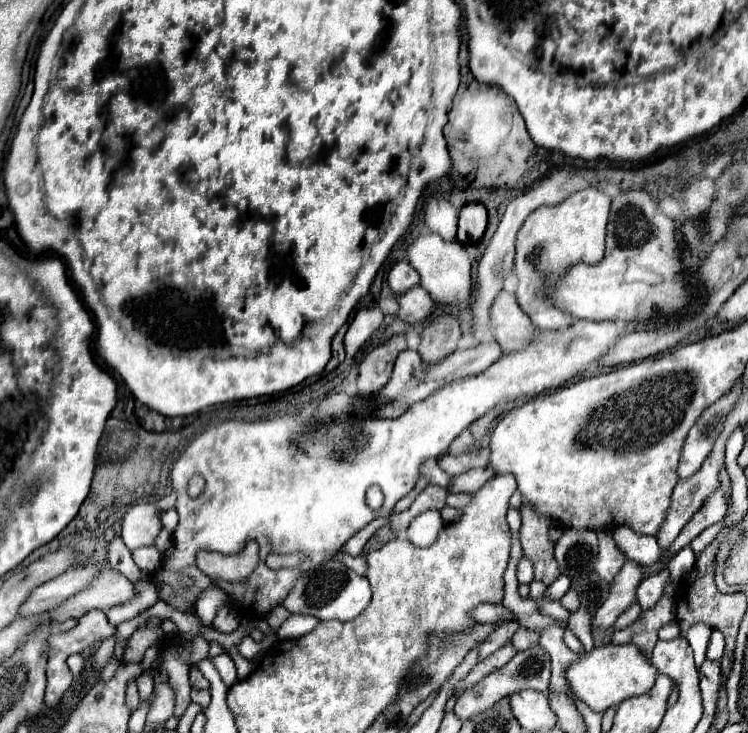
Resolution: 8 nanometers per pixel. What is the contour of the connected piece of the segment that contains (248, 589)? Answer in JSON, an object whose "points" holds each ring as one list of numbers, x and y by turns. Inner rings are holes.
{"points":[[576,320,564,330,540,332,528,348,504,354,478,376,468,376,442,386,396,420,366,418,364,422,332,422,330,426,322,426,322,436,316,428,308,446,304,444,298,452,290,450,290,440,298,430,300,414,266,422,228,420,210,426,186,446,170,472,172,486,180,494,176,504,180,522,174,530,174,552,168,558,162,558,160,568,152,574,154,582,168,584,180,582,180,576,190,576,192,586,176,586,176,596,168,602,178,610,186,610,194,606,198,594,212,582,196,566,196,554,200,550,236,554,250,540,256,540,260,546,260,562,248,580,218,580,216,584,234,596,246,612,266,616,290,592,304,570,330,560,332,554,368,522,390,514,394,504,414,488,420,464,426,458,442,456,450,442,474,420,506,400,532,398,568,384,580,370,606,356,618,338,620,328,616,322],[192,476,202,476,206,482,196,498,190,498,186,492],[374,484,380,486,386,496,378,512,370,510,364,502,366,490],[294,552,306,554,306,560,298,568,272,570,266,566,268,554]]}

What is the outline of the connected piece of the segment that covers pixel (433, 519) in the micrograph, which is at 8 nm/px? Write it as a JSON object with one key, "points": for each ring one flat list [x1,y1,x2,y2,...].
{"points":[[426,510,418,518,414,518,406,530,406,538,414,546,432,546,438,538,438,532,444,528,444,522,440,518,438,510]]}

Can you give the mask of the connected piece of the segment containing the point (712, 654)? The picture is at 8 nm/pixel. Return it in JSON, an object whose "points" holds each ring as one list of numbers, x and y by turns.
{"points":[[714,630,710,636,708,650,706,650,706,658,708,660,720,660,722,652,724,652,724,636,718,630]]}

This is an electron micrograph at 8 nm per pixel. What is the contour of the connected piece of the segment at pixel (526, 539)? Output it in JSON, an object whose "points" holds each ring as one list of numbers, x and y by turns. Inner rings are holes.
{"points":[[522,506,522,528,520,528,520,542,524,556,534,564,534,576,544,580,550,586,558,576,558,564,554,560,554,542,548,536,548,520,540,518,534,510]]}

